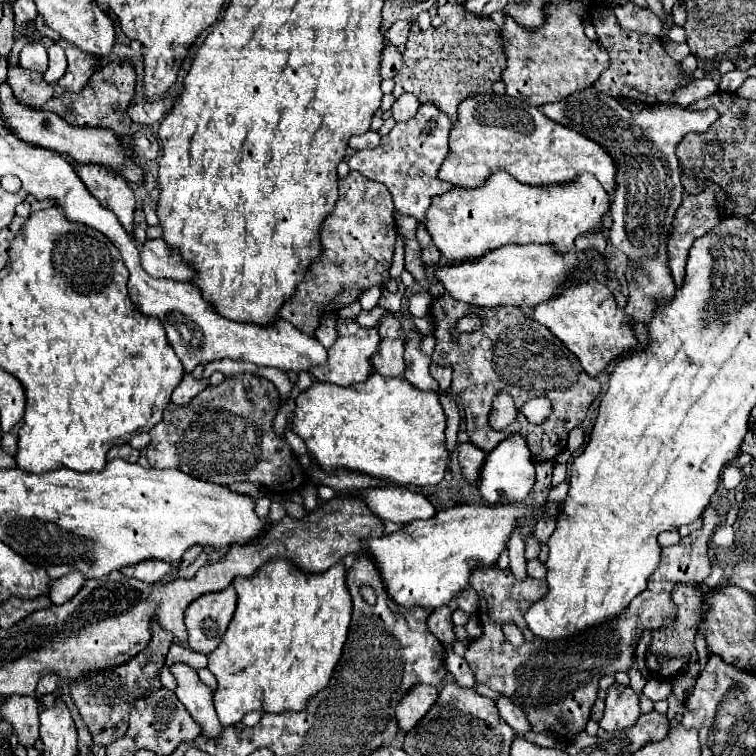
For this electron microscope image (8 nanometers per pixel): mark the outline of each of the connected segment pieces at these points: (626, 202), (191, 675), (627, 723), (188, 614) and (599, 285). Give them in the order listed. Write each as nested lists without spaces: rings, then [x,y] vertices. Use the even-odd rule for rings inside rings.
[[[584,88],[570,94],[564,100],[542,104],[542,114],[550,120],[568,126],[598,144],[602,144],[610,156],[614,156],[618,168],[618,188],[612,196],[612,230],[610,242],[618,246],[632,264],[644,258],[654,258],[660,244],[668,238],[672,216],[682,204],[684,188],[678,172],[676,144],[688,132],[704,132],[718,118],[710,108],[706,112],[690,112],[680,106],[644,108],[642,112],[630,112],[622,108],[616,98],[610,98],[594,88]]]
[[[174,664],[170,666],[170,672],[178,680],[178,688],[174,692],[190,716],[202,726],[202,736],[218,738],[222,734],[222,724],[218,722],[212,706],[212,690],[198,678],[196,670],[186,664]]]
[[[612,684],[606,690],[606,708],[604,716],[600,720],[600,728],[612,732],[612,730],[622,730],[630,728],[634,722],[640,718],[640,708],[638,708],[638,694],[624,684]]]
[[[232,586],[196,598],[184,612],[190,648],[194,652],[210,654],[220,644],[234,610],[236,610],[236,590]]]
[[[600,280],[570,286],[560,296],[534,306],[534,318],[564,342],[592,378],[596,378],[616,356],[632,352],[638,344],[634,320],[624,312],[624,308],[618,308],[610,288]]]

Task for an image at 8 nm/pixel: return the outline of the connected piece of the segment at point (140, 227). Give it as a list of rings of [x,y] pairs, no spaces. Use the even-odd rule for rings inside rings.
[[[136,208],[136,212],[134,212],[134,240],[138,244],[146,242],[146,228],[148,228],[148,224],[144,220],[144,212],[140,208]]]

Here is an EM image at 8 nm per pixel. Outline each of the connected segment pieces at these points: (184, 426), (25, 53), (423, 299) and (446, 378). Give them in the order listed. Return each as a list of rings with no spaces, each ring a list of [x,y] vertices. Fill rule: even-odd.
[[[258,374],[230,376],[218,386],[204,388],[186,406],[176,406],[170,402],[166,406],[162,422],[158,422],[150,430],[150,446],[146,448],[146,458],[154,468],[176,468],[198,480],[206,480],[222,486],[250,480],[250,482],[260,482],[262,486],[278,494],[288,492],[300,486],[302,470],[290,446],[284,442],[284,438],[276,436],[272,430],[272,418],[276,416],[278,408],[280,408],[280,394],[276,394],[276,386],[270,380]]]
[[[30,40],[18,54],[18,64],[28,70],[44,72],[48,68],[48,46],[38,40]]]
[[[420,292],[420,294],[412,294],[410,300],[408,300],[408,312],[416,318],[422,318],[428,314],[428,308],[430,308],[430,302],[432,302],[432,296],[426,294],[426,292]]]
[[[432,362],[430,364],[430,372],[438,380],[440,392],[446,392],[450,388],[450,382],[452,382],[452,368],[444,368],[444,366],[438,366],[438,364]]]

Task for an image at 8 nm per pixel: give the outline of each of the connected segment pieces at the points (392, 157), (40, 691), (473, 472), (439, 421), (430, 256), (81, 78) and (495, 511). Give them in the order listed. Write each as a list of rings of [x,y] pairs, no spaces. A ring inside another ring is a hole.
[[[422,104],[410,120],[398,122],[386,136],[382,136],[380,144],[374,150],[354,152],[352,158],[348,160],[348,166],[350,170],[358,170],[362,176],[370,180],[382,182],[390,190],[396,210],[400,214],[414,216],[416,220],[422,222],[430,198],[454,188],[450,182],[438,178],[438,168],[450,154],[448,148],[450,130],[452,124],[446,114],[442,114],[432,104]]]
[[[54,674],[45,675],[39,680],[36,688],[36,700],[39,705],[39,711],[45,709],[41,703],[41,697],[53,692],[58,687],[58,681],[59,678]]]
[[[460,442],[458,444],[458,460],[460,460],[462,472],[468,478],[468,482],[476,482],[478,468],[482,466],[484,458],[486,458],[486,452],[480,450],[478,446],[474,446],[472,442]]]
[[[378,372],[370,374],[366,382],[350,386],[334,386],[318,380],[312,382],[312,386],[296,398],[296,414],[292,418],[292,432],[306,442],[308,452],[324,472],[344,468],[398,486],[436,486],[444,478],[448,468],[444,428],[446,414],[440,406],[438,394],[418,390],[406,378],[386,378]]]
[[[428,246],[428,248],[422,248],[420,258],[422,258],[424,266],[436,266],[440,260],[440,252],[436,250],[436,246]]]
[[[74,46],[66,48],[66,58],[68,58],[68,68],[66,74],[58,80],[58,86],[66,92],[80,92],[94,74],[94,66],[98,66],[98,58],[82,50],[76,50]]]
[[[462,504],[440,510],[428,520],[414,520],[394,534],[364,540],[362,552],[370,554],[390,600],[402,608],[446,606],[468,584],[474,566],[496,564],[508,536],[520,518],[542,514],[524,506],[476,506]]]

